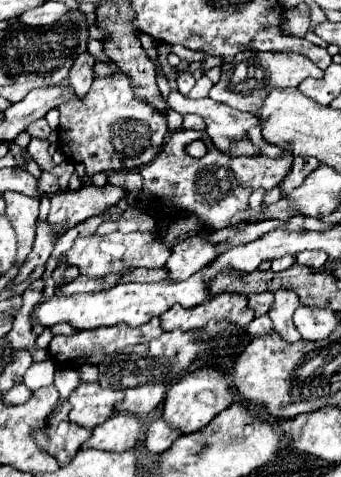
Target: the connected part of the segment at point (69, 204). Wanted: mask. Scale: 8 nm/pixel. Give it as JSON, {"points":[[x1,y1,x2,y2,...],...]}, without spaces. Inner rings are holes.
{"points":[[107,183,101,189,87,185,79,191,59,191,51,195,51,211,47,221,57,233,63,233,75,227,77,223,83,223,91,215,107,211,121,197,125,197,125,191,111,183]]}

